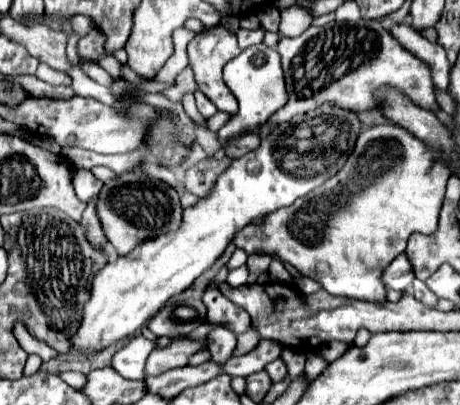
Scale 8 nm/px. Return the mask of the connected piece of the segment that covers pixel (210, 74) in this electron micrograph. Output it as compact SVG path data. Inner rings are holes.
M222 23L206 29L204 33L196 35L190 43L188 43L188 55L190 55L190 67L194 71L196 77L196 85L198 89L218 107L218 111L226 111L226 113L236 113L238 111L238 103L232 95L232 91L226 87L224 79L222 79L222 67L240 53L238 41L234 31L230 31L228 27L224 27Z

